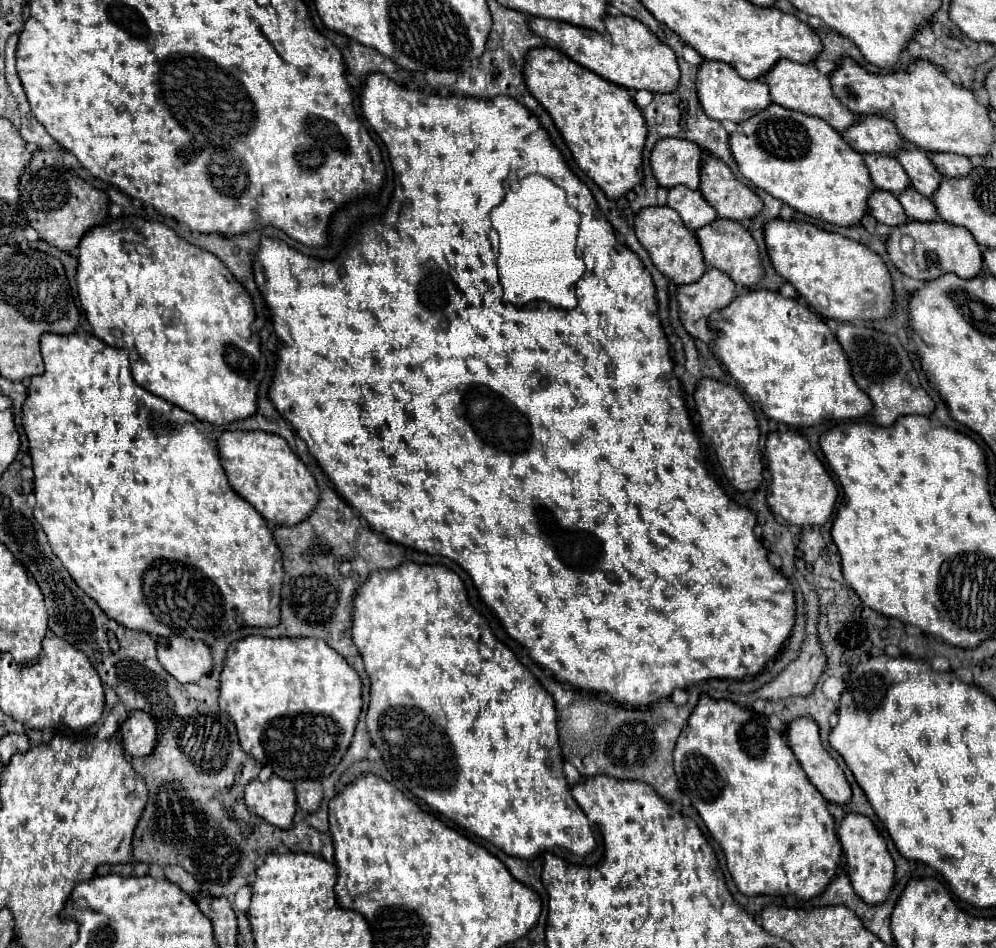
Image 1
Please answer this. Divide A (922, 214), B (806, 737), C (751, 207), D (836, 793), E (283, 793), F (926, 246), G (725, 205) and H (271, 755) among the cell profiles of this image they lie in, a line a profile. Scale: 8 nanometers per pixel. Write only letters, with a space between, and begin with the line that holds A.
A
B D
C G
E
F
H

